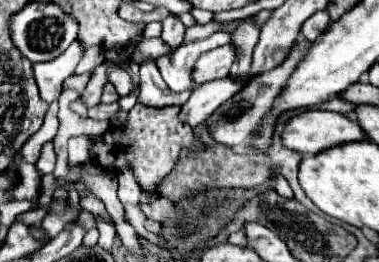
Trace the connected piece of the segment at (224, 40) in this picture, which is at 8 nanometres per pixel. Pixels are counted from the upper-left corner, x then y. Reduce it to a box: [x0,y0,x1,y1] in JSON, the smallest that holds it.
[156,32,232,92]

